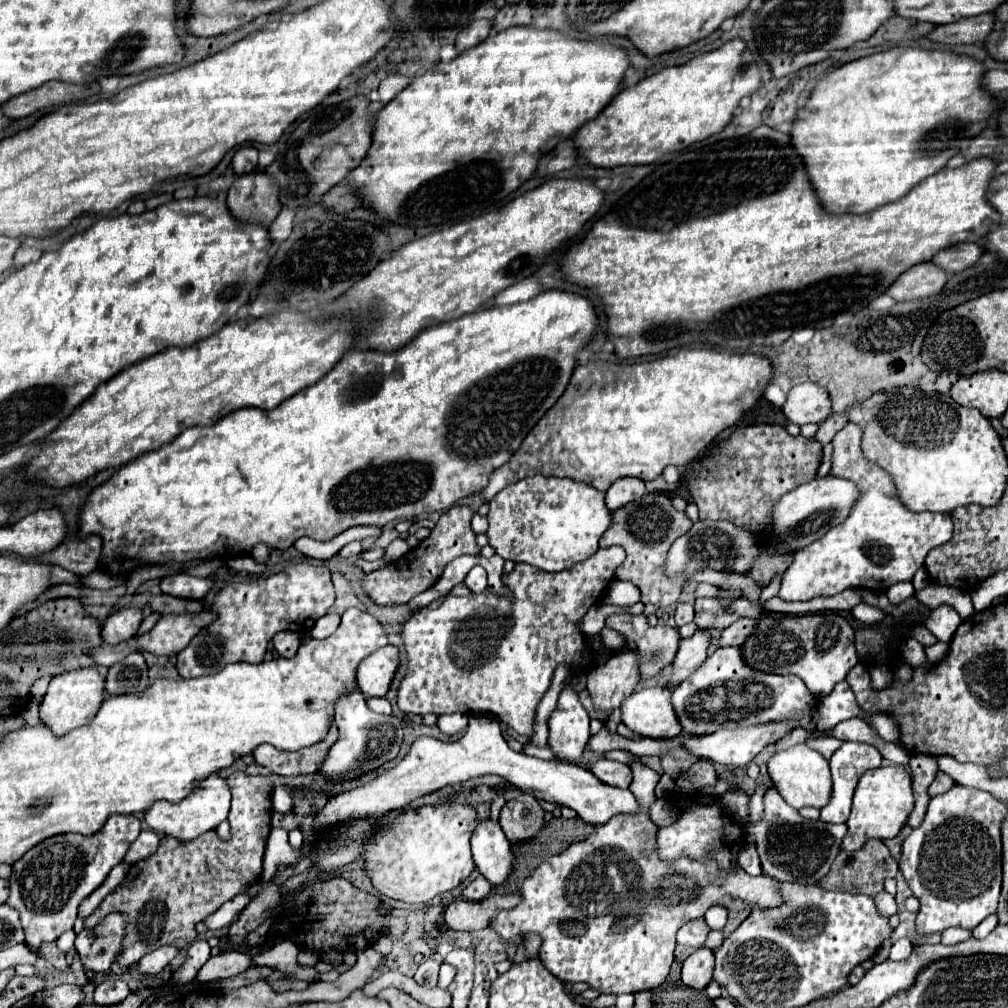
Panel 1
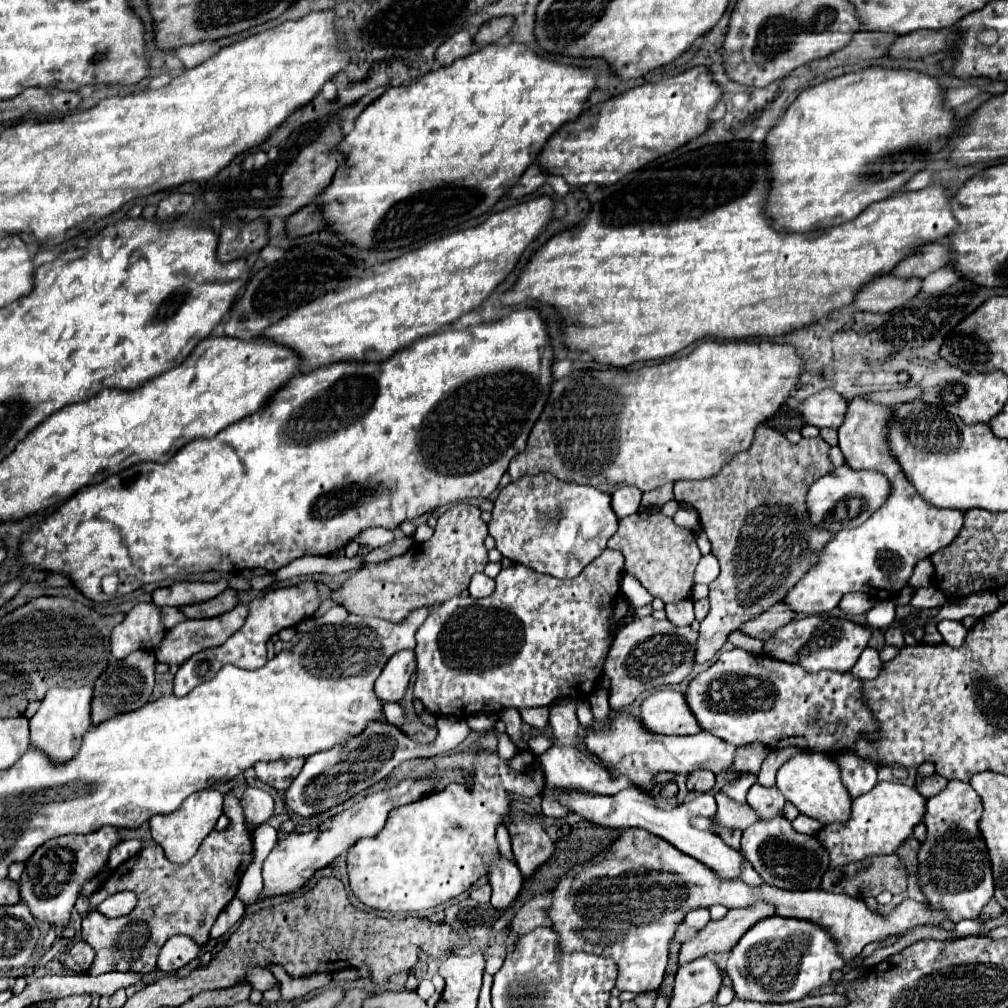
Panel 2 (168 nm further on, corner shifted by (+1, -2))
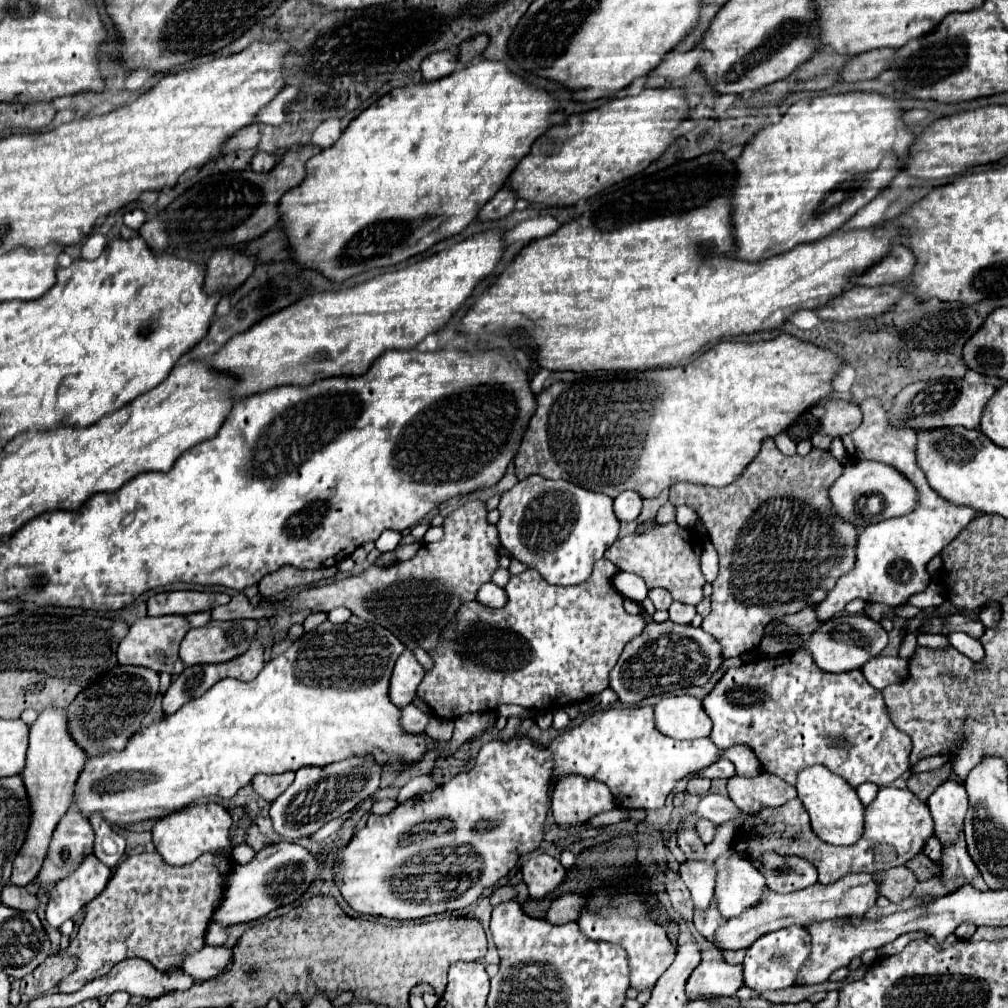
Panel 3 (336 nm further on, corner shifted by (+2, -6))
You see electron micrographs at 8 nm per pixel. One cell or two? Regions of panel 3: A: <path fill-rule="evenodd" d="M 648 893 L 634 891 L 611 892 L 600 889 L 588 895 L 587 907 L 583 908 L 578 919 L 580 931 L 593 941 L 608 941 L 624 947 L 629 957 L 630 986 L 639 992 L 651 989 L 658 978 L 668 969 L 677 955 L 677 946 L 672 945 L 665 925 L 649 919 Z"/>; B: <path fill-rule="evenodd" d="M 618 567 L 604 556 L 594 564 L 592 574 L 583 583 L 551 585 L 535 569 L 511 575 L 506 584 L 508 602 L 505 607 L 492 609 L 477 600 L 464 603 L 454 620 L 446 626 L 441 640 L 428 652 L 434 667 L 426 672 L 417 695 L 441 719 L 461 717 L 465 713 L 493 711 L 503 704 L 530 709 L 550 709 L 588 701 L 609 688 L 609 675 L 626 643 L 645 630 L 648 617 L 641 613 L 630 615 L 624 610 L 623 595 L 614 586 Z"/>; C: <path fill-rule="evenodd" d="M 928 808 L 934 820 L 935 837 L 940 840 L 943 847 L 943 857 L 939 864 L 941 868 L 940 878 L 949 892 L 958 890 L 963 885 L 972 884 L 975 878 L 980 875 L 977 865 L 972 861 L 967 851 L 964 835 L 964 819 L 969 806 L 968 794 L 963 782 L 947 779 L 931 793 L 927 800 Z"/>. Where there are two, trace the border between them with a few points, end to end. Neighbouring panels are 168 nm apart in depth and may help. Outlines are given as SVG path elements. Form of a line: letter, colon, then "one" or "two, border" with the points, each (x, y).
A: one
B: one
C: one

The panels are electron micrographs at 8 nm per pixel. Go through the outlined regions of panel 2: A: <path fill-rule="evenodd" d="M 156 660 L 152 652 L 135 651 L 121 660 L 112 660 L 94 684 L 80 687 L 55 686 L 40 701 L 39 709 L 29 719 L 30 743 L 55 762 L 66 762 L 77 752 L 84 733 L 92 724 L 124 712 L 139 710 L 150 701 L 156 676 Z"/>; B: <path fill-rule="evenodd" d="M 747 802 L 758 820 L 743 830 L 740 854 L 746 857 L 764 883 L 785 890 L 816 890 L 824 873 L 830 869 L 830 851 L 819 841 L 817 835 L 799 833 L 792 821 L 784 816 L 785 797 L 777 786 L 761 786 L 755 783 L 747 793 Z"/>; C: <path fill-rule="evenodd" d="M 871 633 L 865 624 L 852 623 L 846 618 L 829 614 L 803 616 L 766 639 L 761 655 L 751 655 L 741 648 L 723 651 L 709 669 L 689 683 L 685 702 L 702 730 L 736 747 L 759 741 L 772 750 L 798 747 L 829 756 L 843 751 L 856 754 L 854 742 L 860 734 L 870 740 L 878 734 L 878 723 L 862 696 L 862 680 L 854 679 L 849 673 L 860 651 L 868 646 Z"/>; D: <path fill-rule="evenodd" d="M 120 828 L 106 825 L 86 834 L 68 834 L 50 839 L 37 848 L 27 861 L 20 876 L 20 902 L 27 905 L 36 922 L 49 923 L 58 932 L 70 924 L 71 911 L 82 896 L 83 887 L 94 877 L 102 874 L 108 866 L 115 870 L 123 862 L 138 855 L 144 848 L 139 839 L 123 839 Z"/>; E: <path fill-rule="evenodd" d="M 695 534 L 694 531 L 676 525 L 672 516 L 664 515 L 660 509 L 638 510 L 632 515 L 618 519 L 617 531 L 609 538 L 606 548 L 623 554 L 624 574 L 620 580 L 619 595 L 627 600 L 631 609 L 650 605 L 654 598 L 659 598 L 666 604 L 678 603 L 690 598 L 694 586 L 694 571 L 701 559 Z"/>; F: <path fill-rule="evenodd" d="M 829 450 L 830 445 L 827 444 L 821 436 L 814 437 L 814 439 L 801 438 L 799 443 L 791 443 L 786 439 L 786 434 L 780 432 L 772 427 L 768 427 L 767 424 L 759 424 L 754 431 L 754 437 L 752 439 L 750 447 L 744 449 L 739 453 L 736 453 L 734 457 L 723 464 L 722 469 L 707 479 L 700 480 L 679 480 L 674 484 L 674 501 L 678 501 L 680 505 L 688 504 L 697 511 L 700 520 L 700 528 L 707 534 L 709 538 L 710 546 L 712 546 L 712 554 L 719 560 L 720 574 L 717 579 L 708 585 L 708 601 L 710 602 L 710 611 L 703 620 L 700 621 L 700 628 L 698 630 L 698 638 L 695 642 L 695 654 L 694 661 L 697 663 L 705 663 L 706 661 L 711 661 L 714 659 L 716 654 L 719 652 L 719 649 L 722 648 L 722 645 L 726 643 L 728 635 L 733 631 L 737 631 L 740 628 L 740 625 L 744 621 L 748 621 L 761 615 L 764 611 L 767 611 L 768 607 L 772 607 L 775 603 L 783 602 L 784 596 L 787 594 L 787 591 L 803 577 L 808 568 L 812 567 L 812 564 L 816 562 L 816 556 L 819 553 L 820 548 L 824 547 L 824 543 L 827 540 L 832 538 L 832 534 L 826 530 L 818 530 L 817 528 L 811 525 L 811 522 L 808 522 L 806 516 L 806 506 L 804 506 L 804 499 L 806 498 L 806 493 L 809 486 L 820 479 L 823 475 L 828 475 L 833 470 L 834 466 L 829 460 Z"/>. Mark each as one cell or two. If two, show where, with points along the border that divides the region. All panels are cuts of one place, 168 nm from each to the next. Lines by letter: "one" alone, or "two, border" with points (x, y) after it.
A: two, border (94, 684), (90, 703), (92, 723)
B: one
C: two, border (761, 654), (799, 665), (812, 673), (824, 669), (848, 672)
D: two, border (123, 840), (110, 850), (107, 861), (108, 865)
E: two, border (624, 574), (630, 574), (654, 597)
F: one

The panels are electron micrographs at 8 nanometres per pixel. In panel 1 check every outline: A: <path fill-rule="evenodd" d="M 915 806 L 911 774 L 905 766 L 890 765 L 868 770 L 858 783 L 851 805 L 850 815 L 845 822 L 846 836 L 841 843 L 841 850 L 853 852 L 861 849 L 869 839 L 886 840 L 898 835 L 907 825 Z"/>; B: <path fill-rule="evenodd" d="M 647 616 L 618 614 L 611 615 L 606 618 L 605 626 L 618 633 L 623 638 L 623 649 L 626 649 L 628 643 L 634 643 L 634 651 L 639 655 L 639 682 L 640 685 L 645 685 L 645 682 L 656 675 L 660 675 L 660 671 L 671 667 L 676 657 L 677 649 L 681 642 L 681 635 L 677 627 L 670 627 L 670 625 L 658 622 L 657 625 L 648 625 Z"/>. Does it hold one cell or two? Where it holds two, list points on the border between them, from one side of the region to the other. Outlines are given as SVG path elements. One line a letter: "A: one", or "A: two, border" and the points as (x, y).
A: one
B: one

